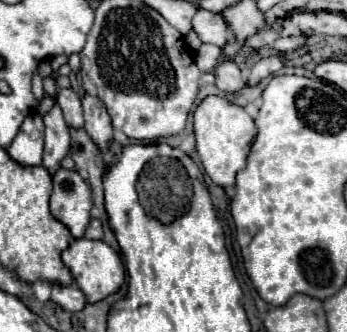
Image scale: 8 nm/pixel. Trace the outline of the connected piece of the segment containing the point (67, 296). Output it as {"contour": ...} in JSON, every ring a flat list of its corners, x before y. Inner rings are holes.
{"contour":[[52,284,52,300,68,312,78,312,86,304,86,296,82,294,82,290,78,290,76,284,70,284,70,286]]}

